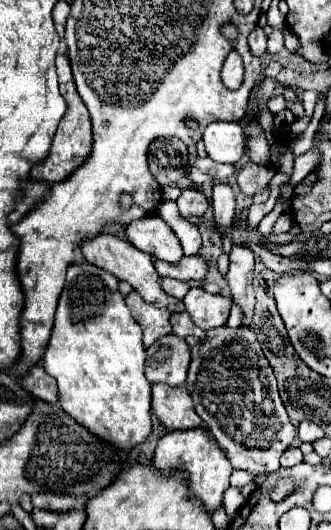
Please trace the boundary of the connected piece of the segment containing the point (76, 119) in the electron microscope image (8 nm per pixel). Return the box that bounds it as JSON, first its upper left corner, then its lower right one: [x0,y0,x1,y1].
[31,55,93,185]

